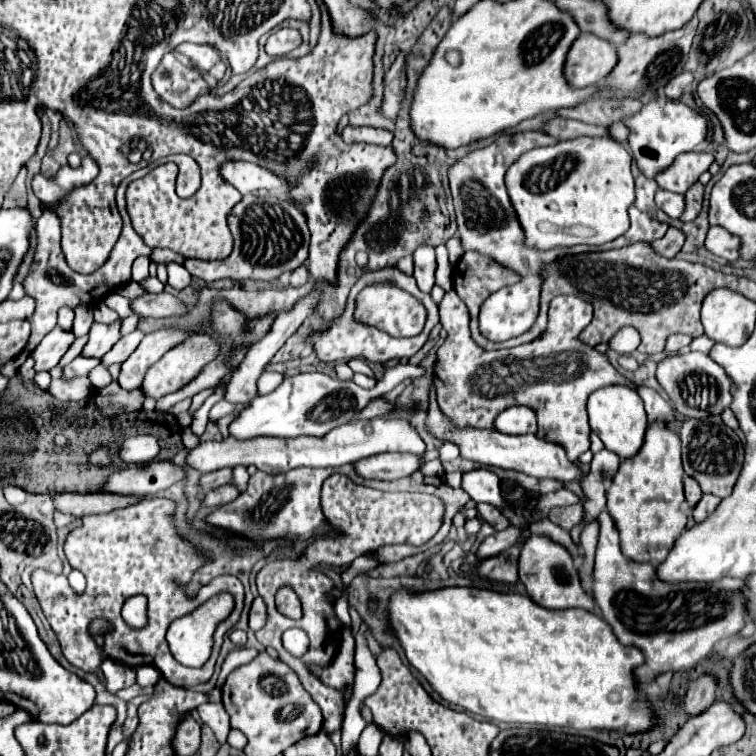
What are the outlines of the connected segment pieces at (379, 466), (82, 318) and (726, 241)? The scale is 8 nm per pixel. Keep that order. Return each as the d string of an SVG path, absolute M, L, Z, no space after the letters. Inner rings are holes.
M378 453L374 457L364 457L354 463L354 471L362 479L400 479L414 473L420 465L420 457L412 453Z
M80 305L78 309L74 309L74 313L76 313L76 319L74 319L72 333L74 333L76 337L82 337L82 335L86 335L86 333L88 333L90 325L94 323L94 319L92 319L92 307Z
M710 227L706 237L706 249L710 253L726 259L728 263L734 263L740 259L740 247L742 247L742 241L738 237L734 237L722 227Z

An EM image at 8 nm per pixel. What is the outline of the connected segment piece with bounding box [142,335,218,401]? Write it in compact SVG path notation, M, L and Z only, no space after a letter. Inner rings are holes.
M204 335L176 345L148 369L142 381L144 397L158 401L160 397L174 393L176 389L190 383L216 355L218 345Z

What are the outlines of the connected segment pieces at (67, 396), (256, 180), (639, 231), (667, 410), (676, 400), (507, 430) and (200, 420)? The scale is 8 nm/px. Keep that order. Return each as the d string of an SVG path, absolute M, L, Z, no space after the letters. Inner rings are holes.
M84 376L74 379L74 381L52 379L52 383L48 387L48 393L52 397L56 397L58 401L82 401L82 399L90 397L93 389L88 377Z
M236 161L236 163L226 163L222 167L222 177L232 183L242 195L254 193L258 189L270 189L270 191L284 191L286 183L276 177L274 173L268 173L266 169L254 165L254 163L246 163L246 161Z
M634 205L630 207L628 213L630 213L630 229L622 237L614 239L612 243L594 247L594 251L606 251L606 249L616 249L616 247L626 247L626 245L636 243L636 241L656 241L656 239L660 239L668 231L666 223L652 219L648 213L636 209Z
M638 385L636 387L638 395L642 397L642 401L646 403L646 413L648 413L648 421L664 421L666 425L674 419L674 413L672 413L672 407L650 387L646 385Z
M690 351L686 355L674 355L674 357L662 359L658 363L656 377L658 377L658 383L664 387L664 391L670 395L674 407L684 417L702 419L708 415L720 415L732 403L730 377L726 377L726 371L718 363L714 363L706 353Z
M526 406L510 407L496 417L494 429L508 435L536 433L536 415Z
M224 387L216 389L214 393L205 400L204 404L194 413L191 430L197 436L200 437L204 433L209 422L209 411L214 404L218 403L218 401L222 399L222 395L224 395Z

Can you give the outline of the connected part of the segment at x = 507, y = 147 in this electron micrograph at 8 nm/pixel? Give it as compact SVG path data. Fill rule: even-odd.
M524 131L524 133L508 133L500 135L492 145L472 151L462 161L458 161L450 169L450 189L454 197L456 207L456 219L458 219L458 235L464 251L476 251L484 257L490 257L498 261L500 265L506 265L514 273L520 275L520 283L498 289L498 293L492 293L480 309L480 333L490 341L506 341L512 337L518 337L532 329L540 309L540 291L542 277L544 277L544 263L556 261L560 255L572 255L570 249L558 249L548 253L538 253L532 249L522 247L522 229L516 219L516 213L512 209L512 203L508 199L506 187L504 187L504 173L506 169L526 151L534 147L554 145L558 139L544 133L544 131Z

